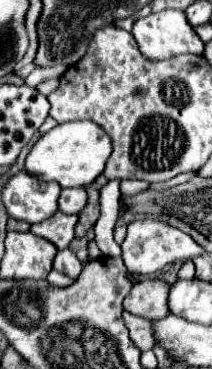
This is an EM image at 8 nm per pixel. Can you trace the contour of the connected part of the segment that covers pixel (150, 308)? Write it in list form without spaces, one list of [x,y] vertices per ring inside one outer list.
[[[143,280],[131,288],[123,302],[123,308],[147,320],[165,318],[169,314],[167,294],[169,286],[163,280]]]

